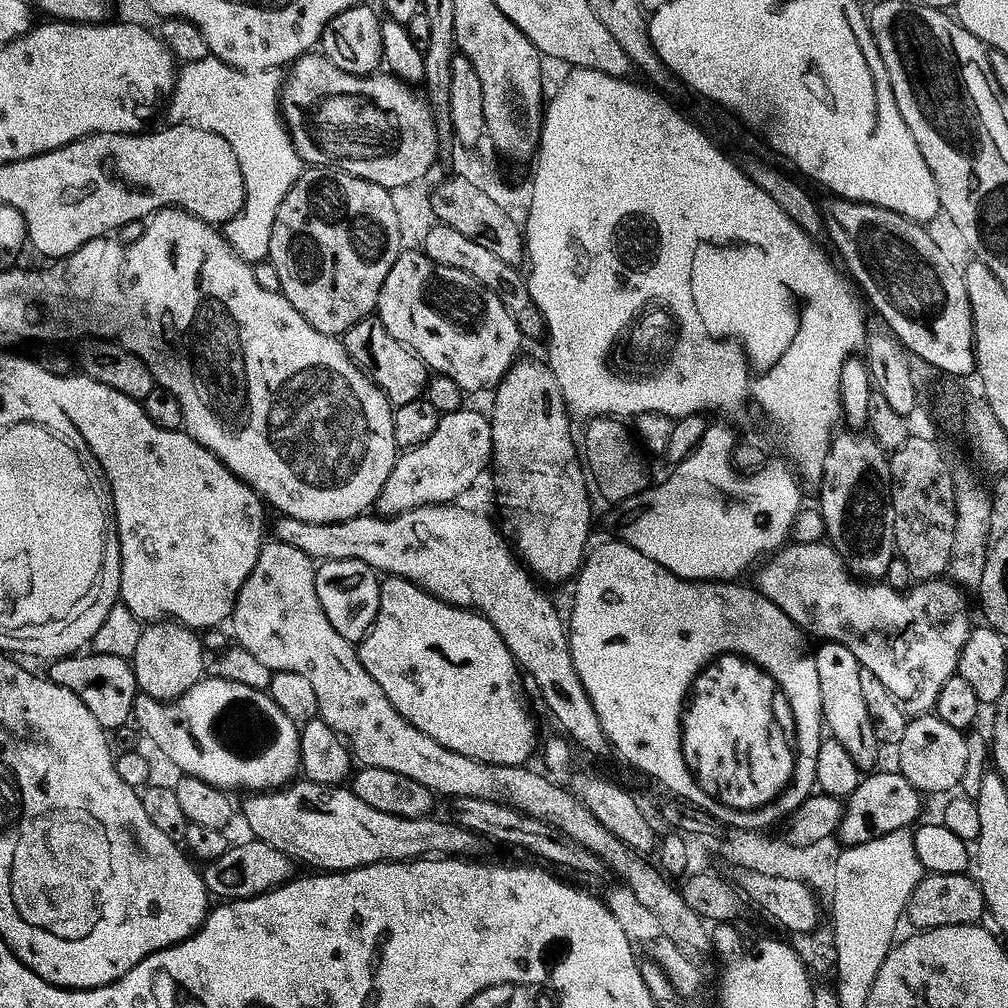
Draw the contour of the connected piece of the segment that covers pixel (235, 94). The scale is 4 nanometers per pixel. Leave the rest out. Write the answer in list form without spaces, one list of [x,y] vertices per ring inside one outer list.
[[[209,58],[204,61],[185,64],[179,69],[176,77],[176,86],[172,90],[170,103],[176,124],[189,124],[207,132],[218,134],[230,142],[234,154],[238,158],[238,166],[242,166],[242,178],[246,186],[246,202],[243,213],[223,225],[222,231],[230,247],[242,259],[253,266],[267,261],[270,257],[270,238],[274,230],[274,222],[278,218],[278,210],[290,194],[290,190],[300,181],[306,171],[306,165],[296,153],[296,147],[284,123],[280,109],[280,94],[282,91],[282,76],[276,70],[267,72],[240,72],[224,64],[221,60]]]

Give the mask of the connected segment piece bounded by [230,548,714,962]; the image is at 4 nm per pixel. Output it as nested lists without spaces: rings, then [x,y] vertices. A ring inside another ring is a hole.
[[[287,549],[288,576],[260,576],[253,575],[251,581],[245,584],[240,592],[240,598],[236,601],[236,609],[232,611],[230,628],[236,631],[234,640],[239,647],[246,649],[262,666],[266,666],[273,674],[278,672],[293,672],[302,674],[310,686],[314,686],[314,694],[318,694],[318,716],[330,726],[331,730],[346,741],[351,755],[365,768],[377,768],[378,770],[390,770],[393,774],[402,774],[402,778],[410,778],[422,786],[426,786],[437,797],[443,798],[476,798],[489,800],[492,803],[502,804],[508,808],[514,808],[535,819],[548,823],[550,827],[560,828],[566,834],[580,842],[586,850],[590,850],[601,859],[608,868],[609,873],[621,876],[619,878],[635,896],[635,903],[645,908],[654,919],[660,923],[664,931],[663,937],[674,942],[678,950],[686,959],[693,962],[703,962],[711,952],[714,952],[714,936],[707,928],[706,922],[690,906],[686,906],[683,893],[674,885],[673,881],[655,863],[647,864],[641,853],[622,843],[586,806],[577,800],[567,787],[557,784],[547,775],[539,776],[531,772],[531,767],[506,766],[505,764],[483,764],[480,760],[466,758],[454,750],[446,750],[434,738],[422,734],[422,730],[415,728],[386,698],[382,686],[370,676],[362,666],[360,653],[334,626],[330,626],[330,618],[322,610],[322,602],[318,602],[318,590],[316,589],[317,565],[302,550]]]

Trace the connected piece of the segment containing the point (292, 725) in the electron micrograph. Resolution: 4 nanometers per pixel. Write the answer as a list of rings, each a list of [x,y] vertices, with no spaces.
[[[213,676],[205,677],[199,683],[194,685],[187,694],[180,697],[175,702],[163,702],[144,693],[137,693],[135,706],[133,708],[133,719],[138,722],[141,730],[148,736],[149,740],[181,771],[183,775],[196,777],[199,780],[220,788],[227,792],[235,792],[236,789],[244,789],[247,793],[266,793],[268,791],[277,791],[293,783],[301,773],[301,729],[288,714],[276,702],[268,692],[256,691],[252,687],[242,686],[241,683],[230,682],[226,679],[218,679]]]

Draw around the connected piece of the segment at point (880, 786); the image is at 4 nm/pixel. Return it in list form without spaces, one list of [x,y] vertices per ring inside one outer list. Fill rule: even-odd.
[[[873,771],[861,779],[858,790],[847,797],[844,820],[840,824],[838,840],[845,849],[857,848],[859,844],[869,844],[878,838],[886,838],[895,832],[911,829],[917,823],[924,804],[922,794],[899,771]]]

